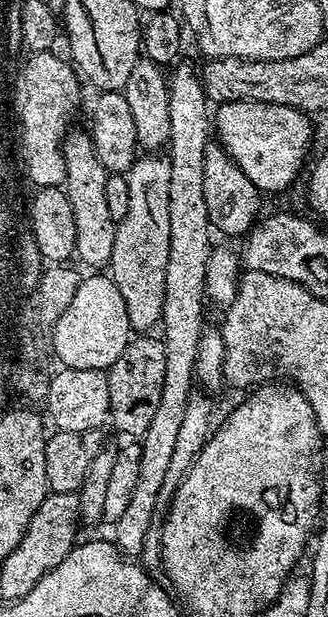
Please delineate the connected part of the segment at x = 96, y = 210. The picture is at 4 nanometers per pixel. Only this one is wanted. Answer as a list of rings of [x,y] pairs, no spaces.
[[[73,129],[65,136],[61,145],[61,151],[65,155],[65,181],[63,190],[65,196],[71,201],[71,213],[75,213],[75,252],[76,258],[82,259],[89,269],[108,268],[111,249],[115,249],[115,233],[117,224],[107,209],[107,196],[101,189],[101,178],[107,174],[102,163],[95,163],[95,157],[91,157],[89,147],[85,147],[85,139],[81,137],[81,129]]]

